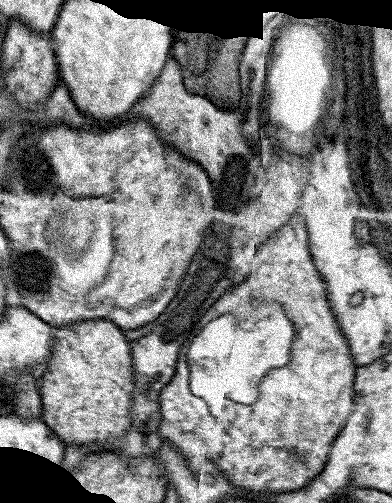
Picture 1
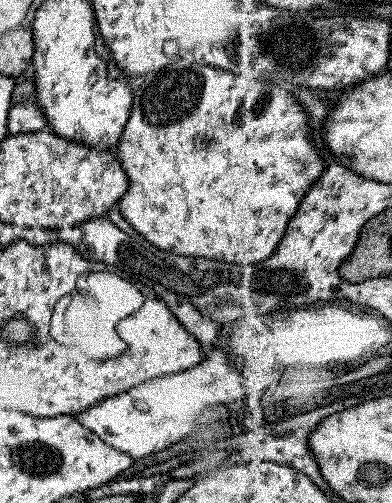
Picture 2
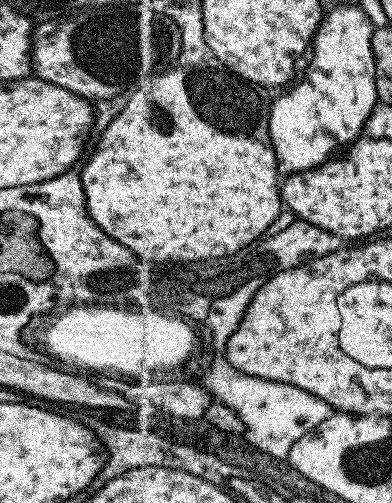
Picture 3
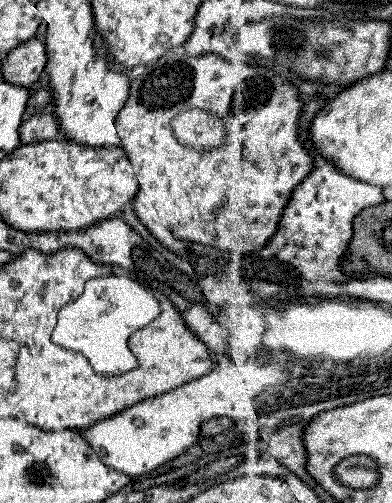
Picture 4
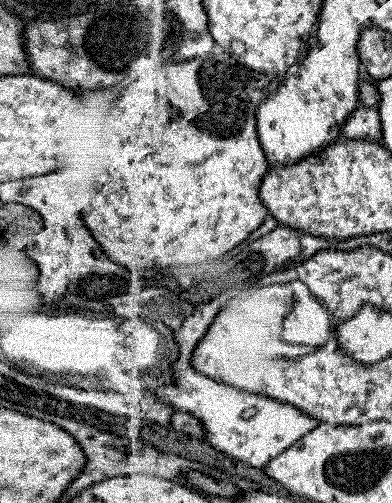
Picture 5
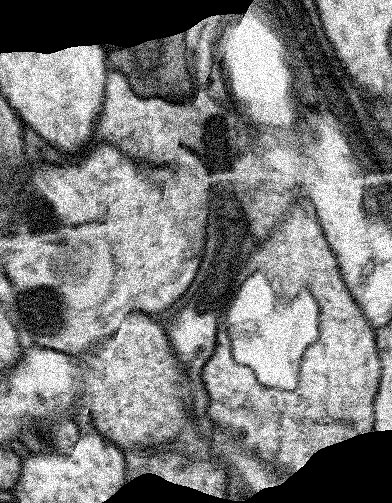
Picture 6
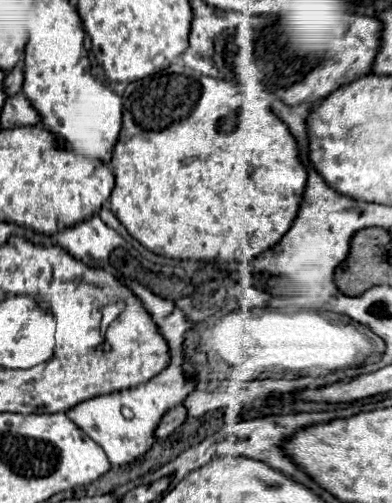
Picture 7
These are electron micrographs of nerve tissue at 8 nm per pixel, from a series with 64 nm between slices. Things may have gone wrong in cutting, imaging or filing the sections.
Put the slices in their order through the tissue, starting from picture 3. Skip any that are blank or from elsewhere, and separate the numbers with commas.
3, 7, 5, 2, 4, 6, 1

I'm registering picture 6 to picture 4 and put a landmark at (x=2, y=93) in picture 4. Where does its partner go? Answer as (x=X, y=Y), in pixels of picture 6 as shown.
(x=34, y=484)

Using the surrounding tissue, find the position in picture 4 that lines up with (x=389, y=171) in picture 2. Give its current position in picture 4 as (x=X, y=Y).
(x=368, y=169)

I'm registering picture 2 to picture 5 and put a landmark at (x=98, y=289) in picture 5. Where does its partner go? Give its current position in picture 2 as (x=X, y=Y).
(x=279, y=287)

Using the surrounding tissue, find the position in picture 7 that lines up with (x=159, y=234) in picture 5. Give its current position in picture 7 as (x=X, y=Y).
(x=216, y=224)

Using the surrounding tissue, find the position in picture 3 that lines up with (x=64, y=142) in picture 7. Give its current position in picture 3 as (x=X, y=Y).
(x=331, y=150)

